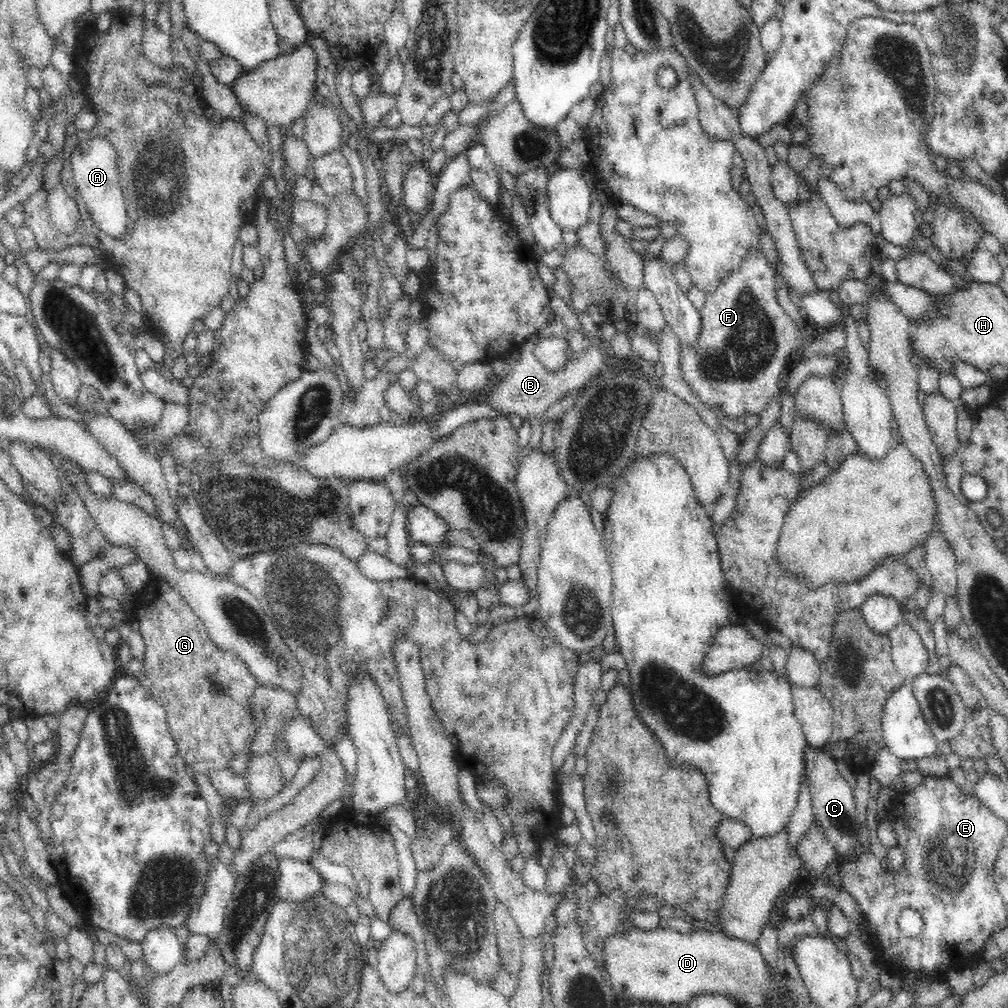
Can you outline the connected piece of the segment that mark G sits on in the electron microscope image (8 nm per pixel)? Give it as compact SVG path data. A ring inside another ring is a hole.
M151 578L134 595L134 618L140 624L139 631L145 642L143 667L137 680L164 709L168 733L190 770L207 775L230 768L231 757L246 749L245 743L257 734L258 727L245 703L259 683L234 653L223 654L216 648L200 618L169 582Z

